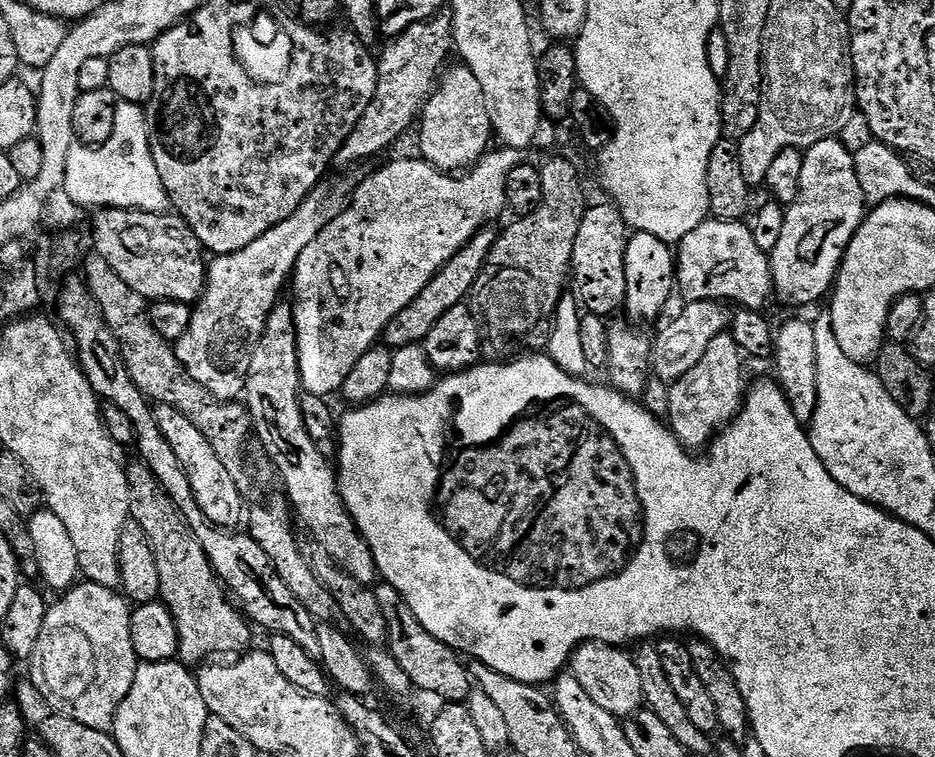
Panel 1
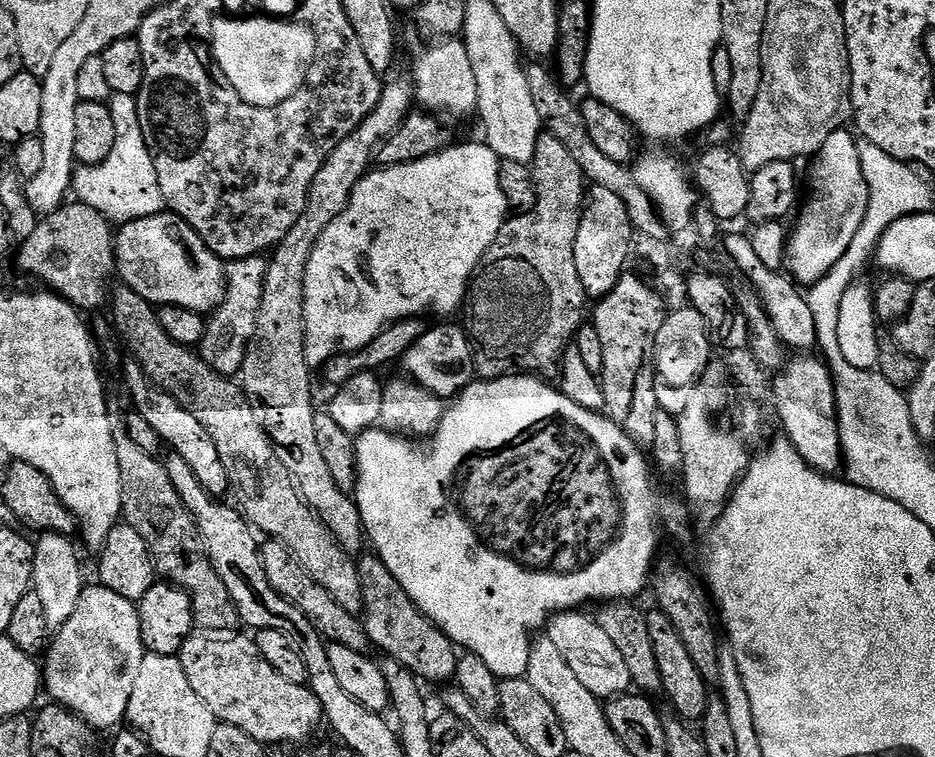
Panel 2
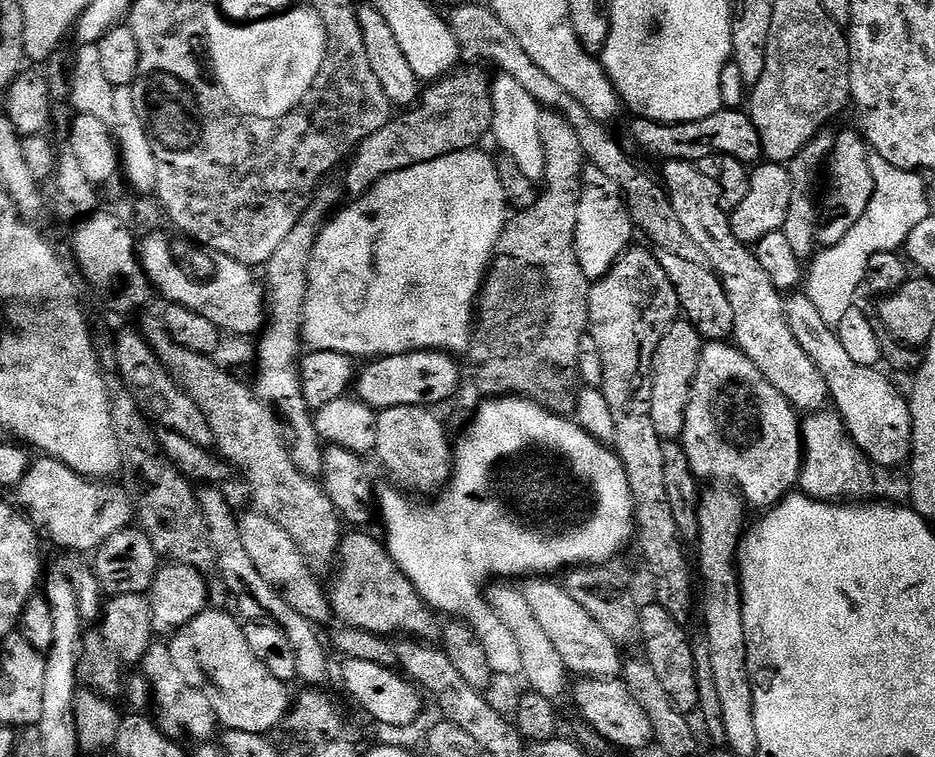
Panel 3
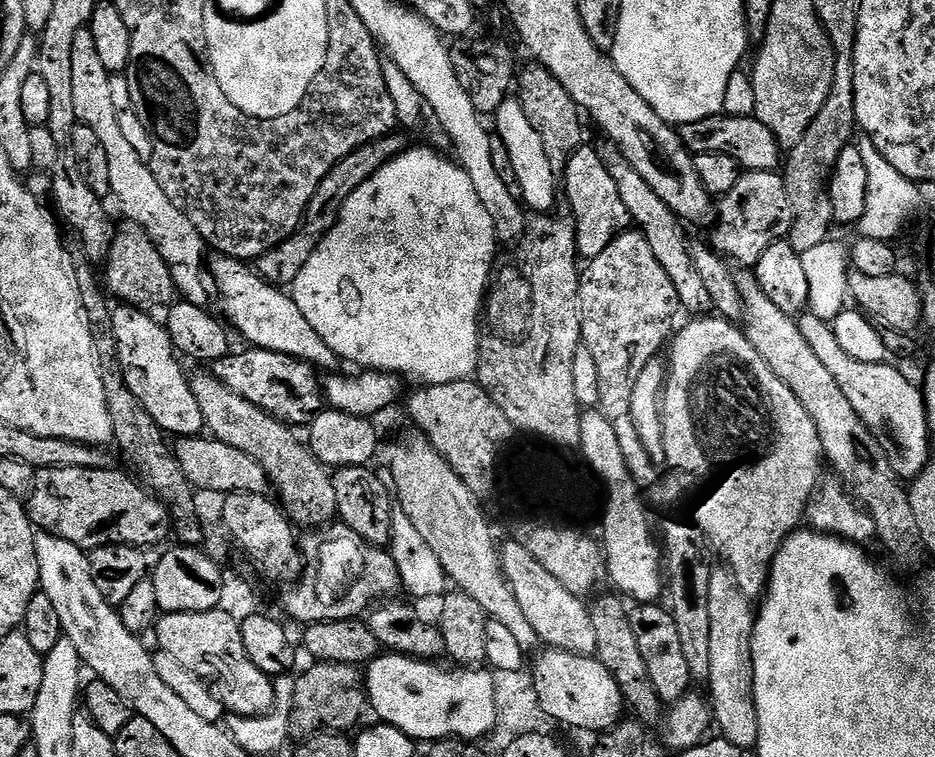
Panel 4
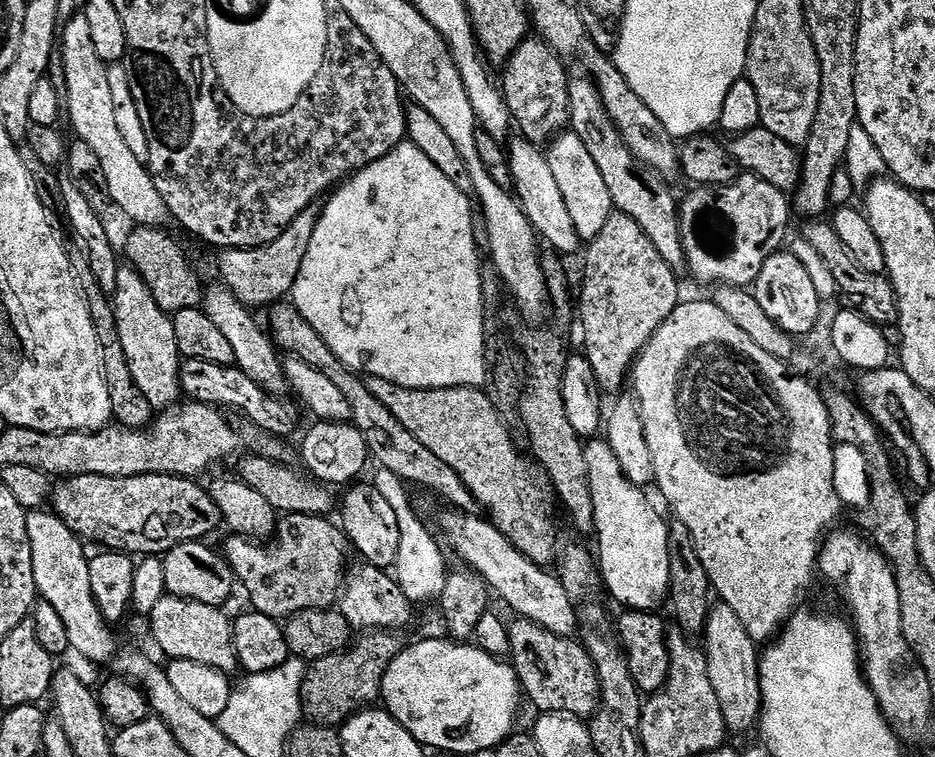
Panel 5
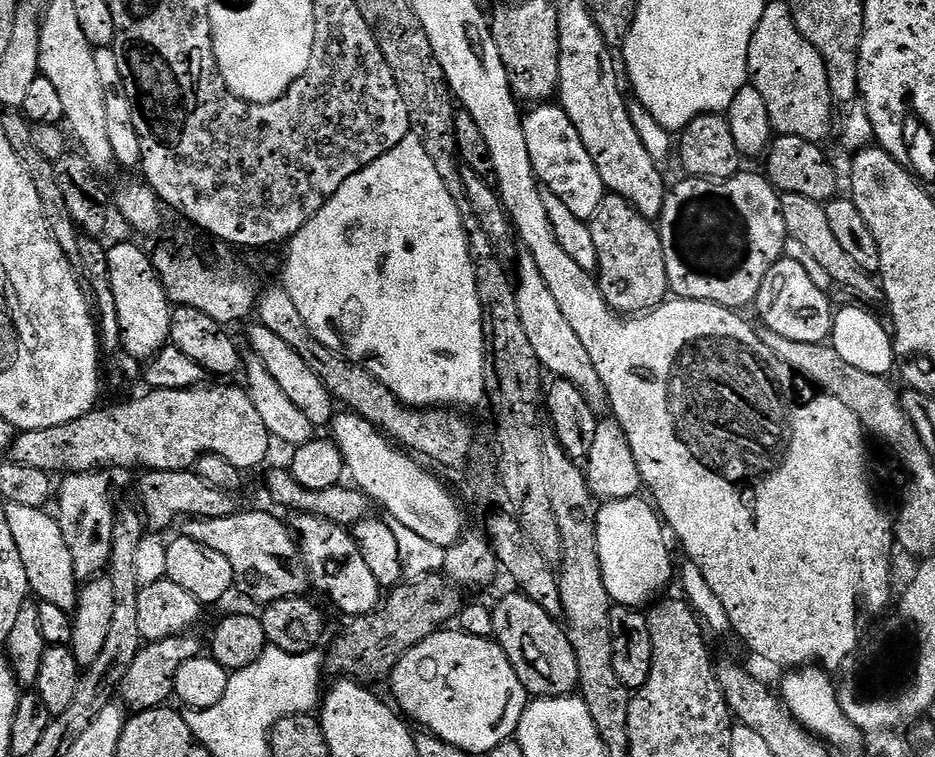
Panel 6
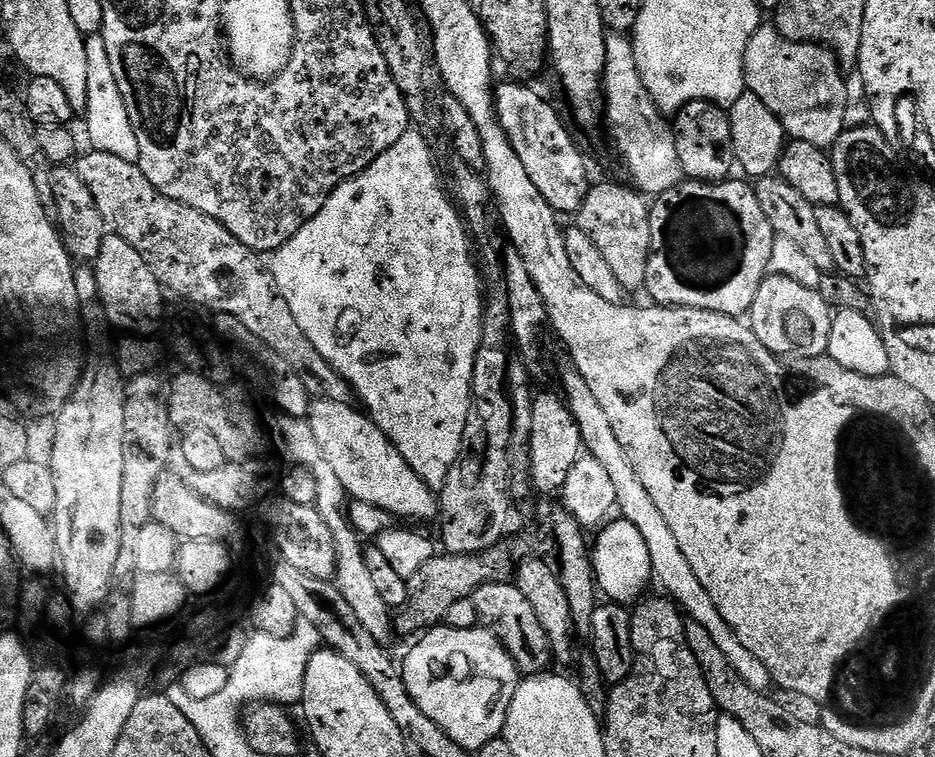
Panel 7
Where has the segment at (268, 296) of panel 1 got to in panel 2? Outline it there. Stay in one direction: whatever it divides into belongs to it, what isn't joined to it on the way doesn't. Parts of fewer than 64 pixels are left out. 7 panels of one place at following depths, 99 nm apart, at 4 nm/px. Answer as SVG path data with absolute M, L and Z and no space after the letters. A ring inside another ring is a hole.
M263 255L251 256L245 260L233 260L227 265L228 291L224 294L224 302L207 317L204 325L204 337L198 346L198 354L220 376L235 377L244 367L244 360L248 357L248 347L254 338L258 310L262 306L264 293L264 279L268 270L268 260Z

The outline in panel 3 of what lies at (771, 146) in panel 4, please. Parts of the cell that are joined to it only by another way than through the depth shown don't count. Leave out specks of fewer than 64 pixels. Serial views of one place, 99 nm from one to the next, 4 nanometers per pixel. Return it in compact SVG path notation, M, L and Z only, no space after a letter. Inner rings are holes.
M721 106L717 112L706 118L698 118L694 122L678 122L677 124L659 124L657 120L632 118L624 128L623 143L629 149L637 148L657 162L665 160L685 160L699 165L702 158L710 158L710 154L730 154L730 158L738 158L743 164L752 166L763 157L762 142L758 138L758 128L754 126L751 115L739 108Z

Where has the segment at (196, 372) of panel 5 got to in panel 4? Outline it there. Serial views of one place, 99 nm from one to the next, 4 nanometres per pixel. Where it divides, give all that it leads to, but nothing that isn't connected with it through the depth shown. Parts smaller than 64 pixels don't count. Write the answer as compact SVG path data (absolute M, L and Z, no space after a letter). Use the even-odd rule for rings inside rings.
M251 347L240 354L230 352L216 360L210 366L210 371L212 376L229 386L240 397L294 428L311 425L326 406L323 383L318 378L320 374L316 366L290 355Z

